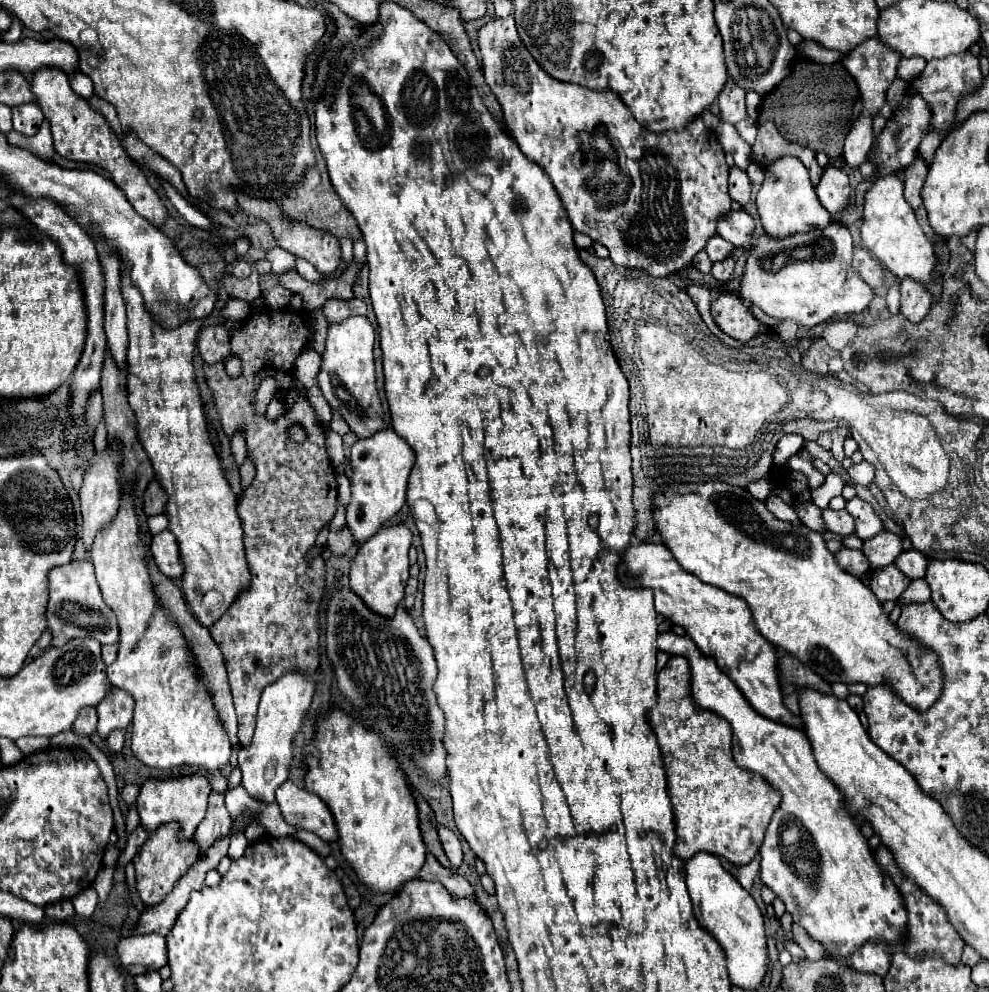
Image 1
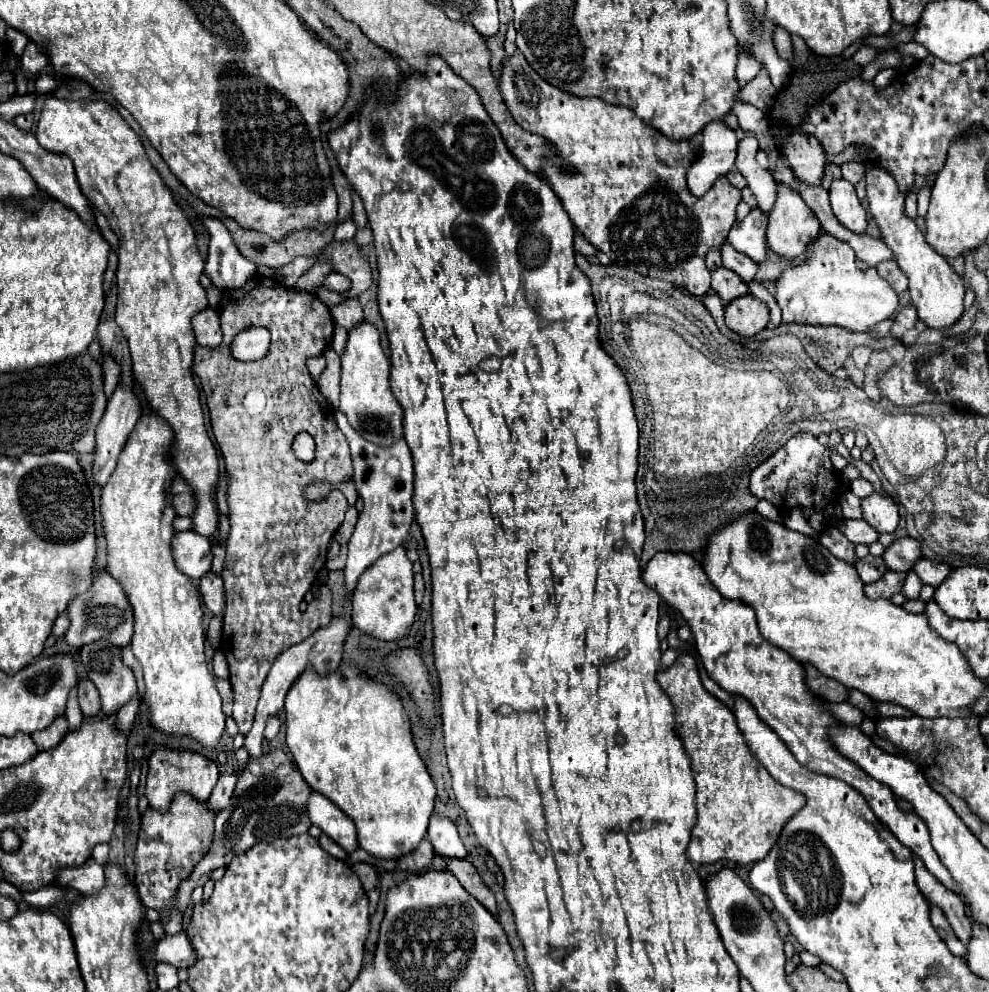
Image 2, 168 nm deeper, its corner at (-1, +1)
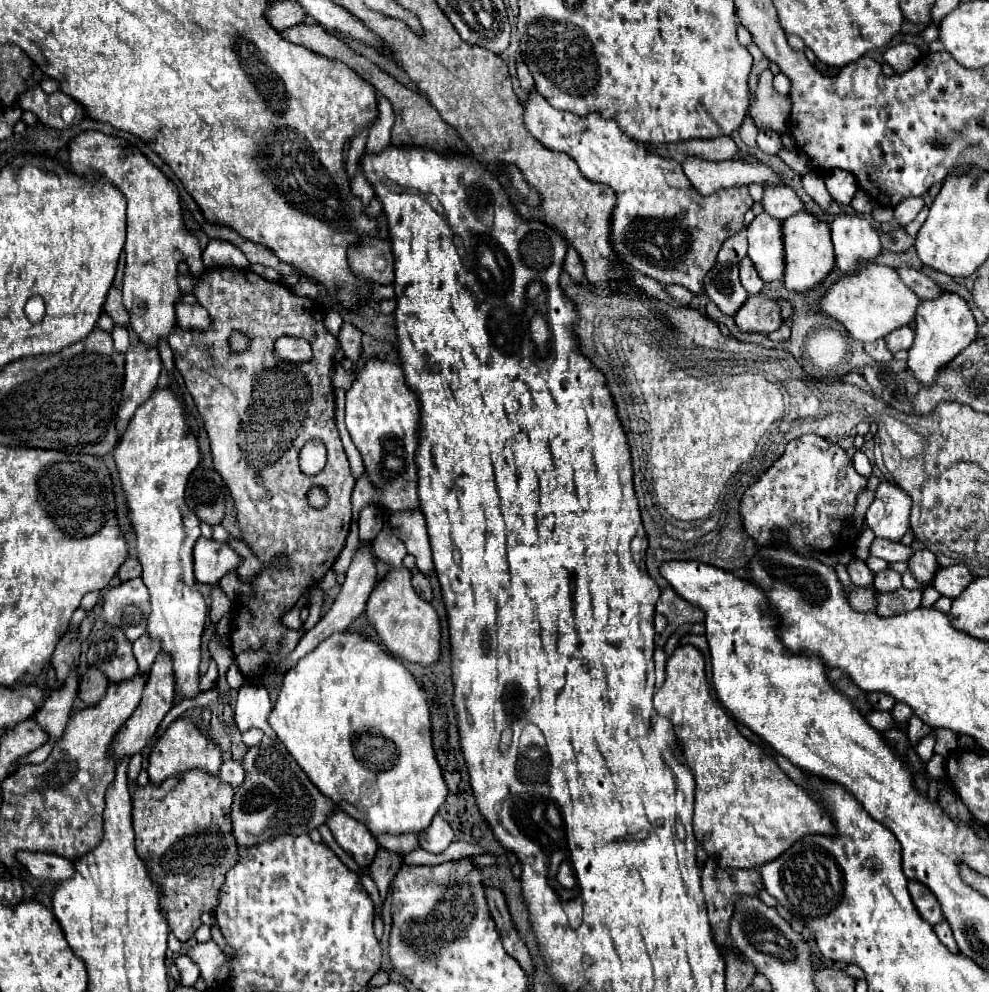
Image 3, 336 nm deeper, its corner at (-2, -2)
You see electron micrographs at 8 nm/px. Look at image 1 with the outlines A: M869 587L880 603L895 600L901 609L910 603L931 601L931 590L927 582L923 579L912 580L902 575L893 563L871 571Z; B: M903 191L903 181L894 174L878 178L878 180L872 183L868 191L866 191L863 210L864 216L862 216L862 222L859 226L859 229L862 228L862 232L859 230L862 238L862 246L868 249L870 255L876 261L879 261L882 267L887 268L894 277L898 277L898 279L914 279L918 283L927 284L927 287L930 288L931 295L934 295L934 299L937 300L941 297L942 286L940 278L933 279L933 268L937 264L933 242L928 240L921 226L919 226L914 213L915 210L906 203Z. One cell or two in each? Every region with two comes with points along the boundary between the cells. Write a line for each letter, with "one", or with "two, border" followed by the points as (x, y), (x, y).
A: two, border (912, 580), (904, 591), (896, 601)
B: one

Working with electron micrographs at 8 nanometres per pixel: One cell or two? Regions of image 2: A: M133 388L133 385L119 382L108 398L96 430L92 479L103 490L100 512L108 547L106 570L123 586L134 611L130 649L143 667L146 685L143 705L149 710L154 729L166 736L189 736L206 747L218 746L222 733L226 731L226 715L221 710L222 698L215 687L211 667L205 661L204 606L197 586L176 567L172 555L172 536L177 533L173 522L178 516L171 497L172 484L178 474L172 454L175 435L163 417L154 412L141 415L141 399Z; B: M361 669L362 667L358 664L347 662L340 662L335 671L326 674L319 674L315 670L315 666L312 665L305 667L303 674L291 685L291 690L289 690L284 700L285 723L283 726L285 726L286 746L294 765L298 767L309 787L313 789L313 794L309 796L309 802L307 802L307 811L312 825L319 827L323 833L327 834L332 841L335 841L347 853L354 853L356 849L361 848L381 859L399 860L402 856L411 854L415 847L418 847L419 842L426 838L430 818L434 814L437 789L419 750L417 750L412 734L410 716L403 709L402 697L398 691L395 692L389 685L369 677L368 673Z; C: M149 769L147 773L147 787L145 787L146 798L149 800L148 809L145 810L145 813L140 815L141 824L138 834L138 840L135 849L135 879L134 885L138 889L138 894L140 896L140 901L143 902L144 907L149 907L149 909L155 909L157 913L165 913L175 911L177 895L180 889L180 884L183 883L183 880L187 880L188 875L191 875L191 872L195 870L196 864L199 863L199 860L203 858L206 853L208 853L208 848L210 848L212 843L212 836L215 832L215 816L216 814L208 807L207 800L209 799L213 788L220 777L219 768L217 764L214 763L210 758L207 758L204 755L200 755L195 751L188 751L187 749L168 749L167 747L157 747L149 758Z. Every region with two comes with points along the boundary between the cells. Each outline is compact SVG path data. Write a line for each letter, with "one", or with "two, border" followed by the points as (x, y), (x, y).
A: two, border (142, 415), (126, 437), (118, 454), (116, 465), (103, 487)
B: two, border (313, 792), (320, 792), (326, 796), (353, 821), (360, 847)
C: two, border (206, 800), (198, 801), (187, 792), (178, 792), (165, 810), (148, 807)

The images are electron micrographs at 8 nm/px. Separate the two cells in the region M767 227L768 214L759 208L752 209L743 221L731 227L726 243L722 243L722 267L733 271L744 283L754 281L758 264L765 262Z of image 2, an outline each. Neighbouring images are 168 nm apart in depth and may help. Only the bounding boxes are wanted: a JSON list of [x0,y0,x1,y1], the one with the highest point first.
[[726,208,768,263],[722,242,758,283]]

